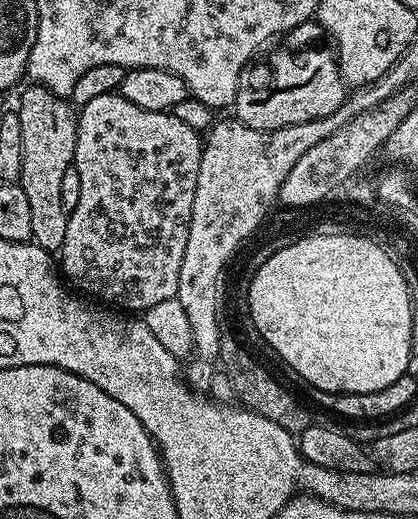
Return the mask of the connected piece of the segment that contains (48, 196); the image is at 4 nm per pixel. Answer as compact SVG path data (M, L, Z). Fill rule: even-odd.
M32 83L27 87L18 106L22 123L22 171L18 184L30 203L31 244L59 251L66 239L69 214L62 207L62 179L76 156L77 114L65 98L54 95L44 85Z

